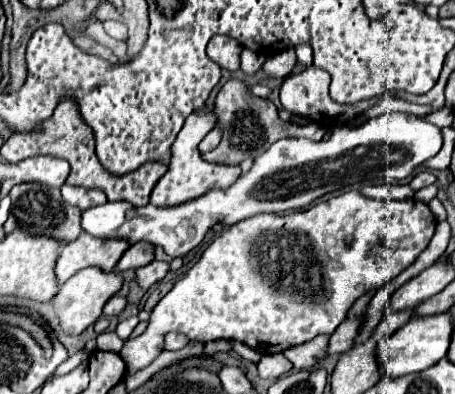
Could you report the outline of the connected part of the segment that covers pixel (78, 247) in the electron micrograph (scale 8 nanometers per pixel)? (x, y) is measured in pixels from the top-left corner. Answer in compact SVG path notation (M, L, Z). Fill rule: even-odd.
M81 232L81 236L65 244L59 254L59 260L55 266L57 282L63 284L75 272L87 266L97 266L105 272L111 272L127 248L129 248L129 242L125 238L101 240L101 238L89 236L87 232Z

